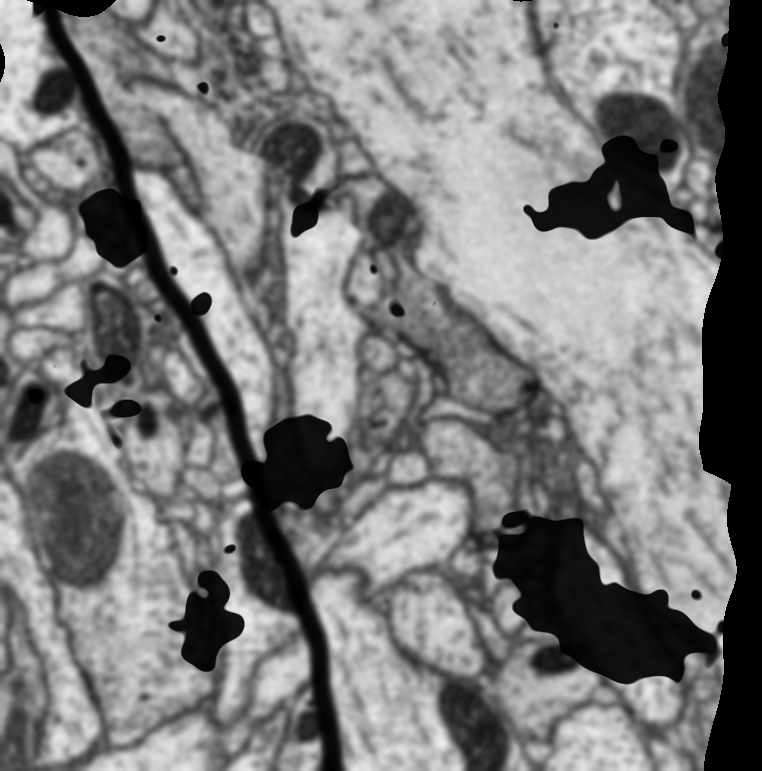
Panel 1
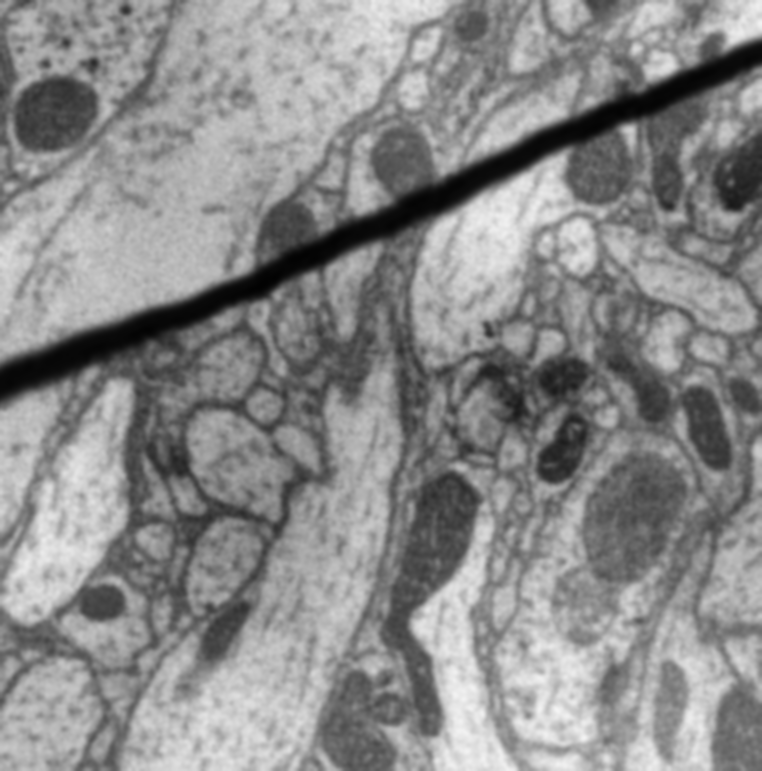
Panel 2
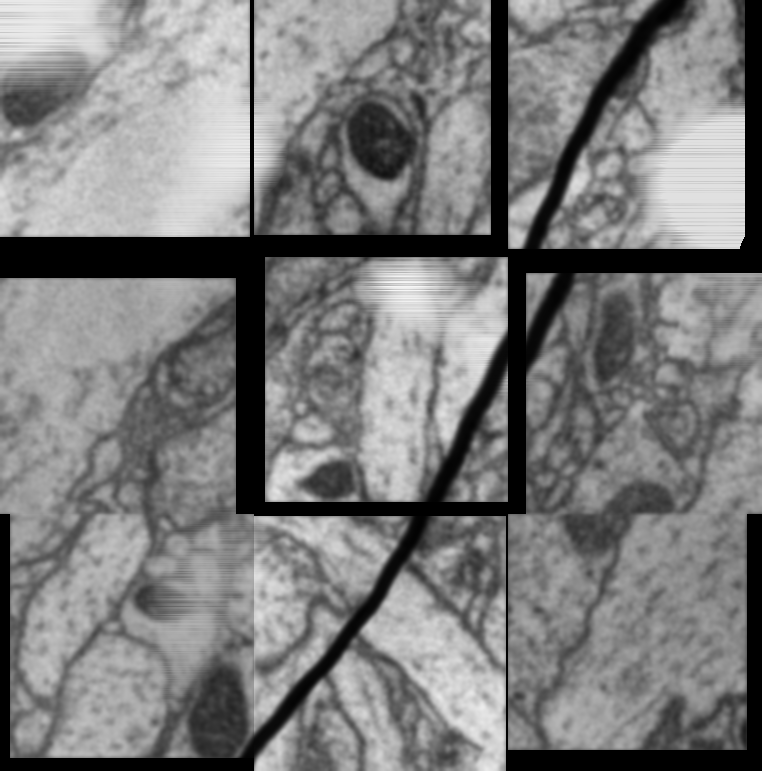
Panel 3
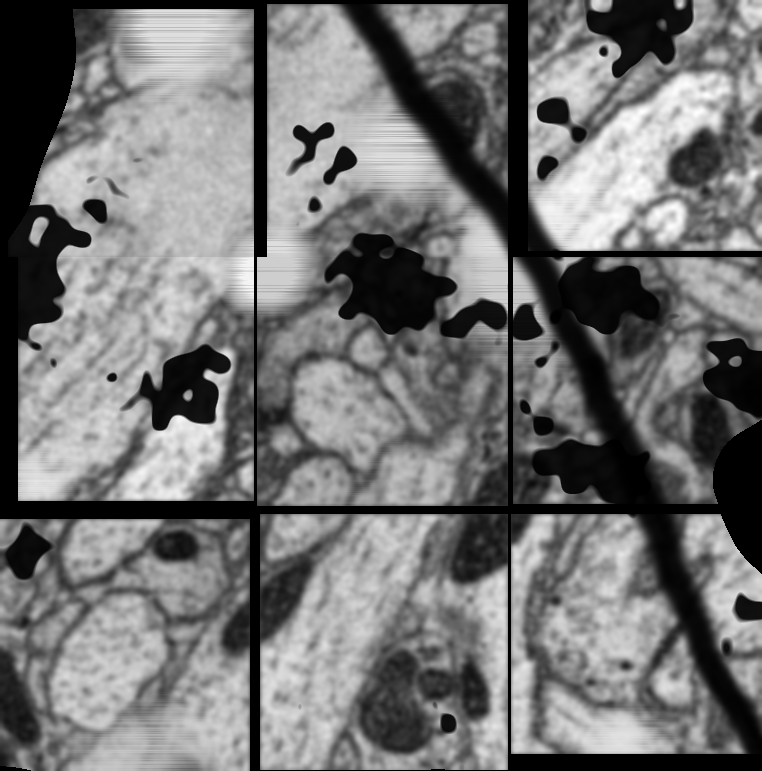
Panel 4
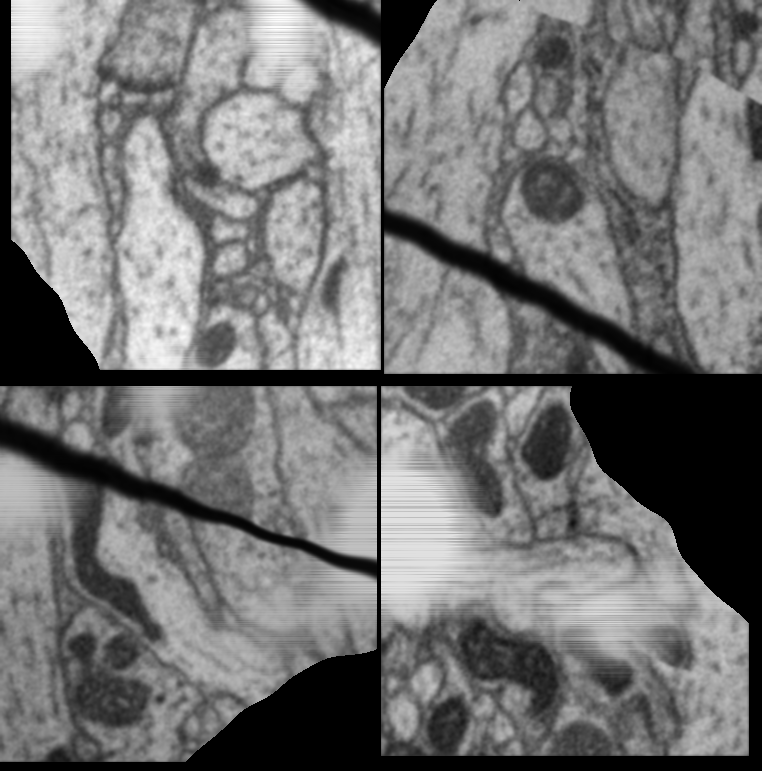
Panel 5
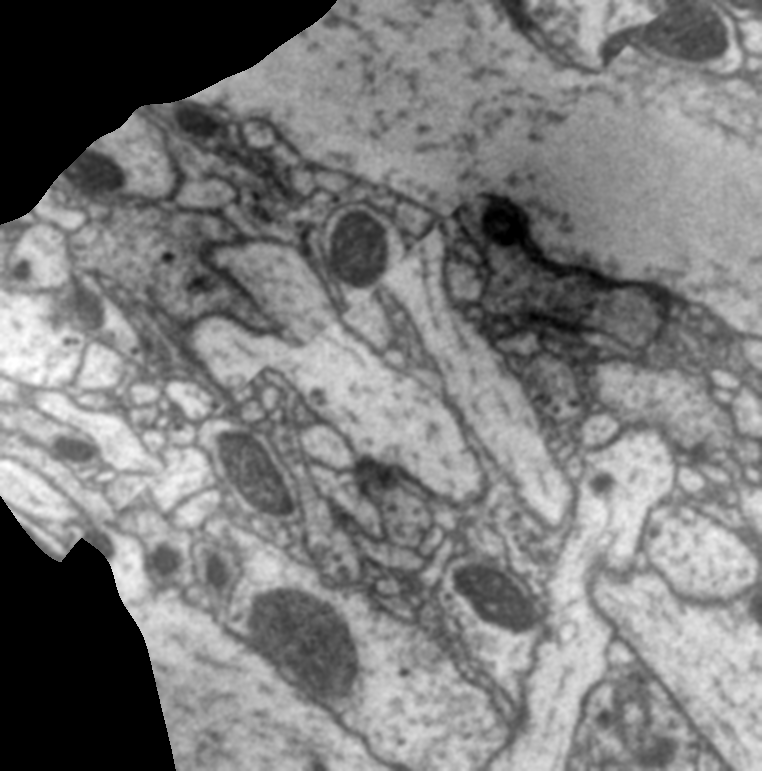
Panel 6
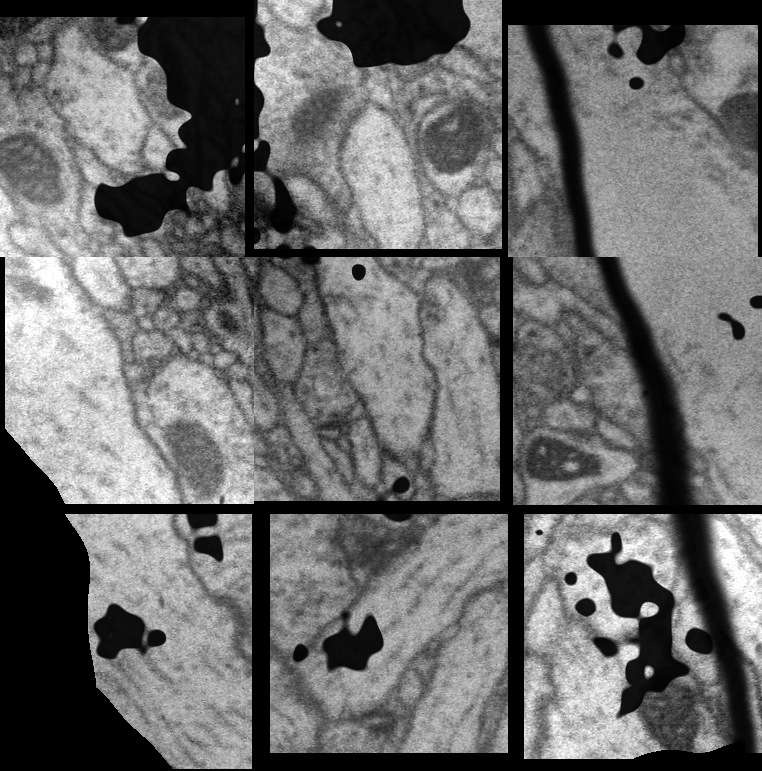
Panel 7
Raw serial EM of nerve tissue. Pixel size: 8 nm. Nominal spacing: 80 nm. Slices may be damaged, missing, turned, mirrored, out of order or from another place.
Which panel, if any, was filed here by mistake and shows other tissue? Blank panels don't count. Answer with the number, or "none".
none

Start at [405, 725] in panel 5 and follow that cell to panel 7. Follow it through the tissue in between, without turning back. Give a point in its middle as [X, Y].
[277, 288]

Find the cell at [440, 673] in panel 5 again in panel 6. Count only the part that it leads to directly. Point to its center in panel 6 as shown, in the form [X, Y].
[343, 488]

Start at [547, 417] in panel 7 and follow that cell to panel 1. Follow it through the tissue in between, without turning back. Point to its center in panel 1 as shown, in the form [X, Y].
[409, 467]

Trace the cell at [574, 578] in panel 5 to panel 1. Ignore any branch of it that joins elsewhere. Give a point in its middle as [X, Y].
[30, 285]

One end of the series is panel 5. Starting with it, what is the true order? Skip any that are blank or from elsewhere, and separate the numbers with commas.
5, 2, 4, 1, 6, 3, 7

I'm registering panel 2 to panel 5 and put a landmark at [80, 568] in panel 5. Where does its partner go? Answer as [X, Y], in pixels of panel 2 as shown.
[392, 616]

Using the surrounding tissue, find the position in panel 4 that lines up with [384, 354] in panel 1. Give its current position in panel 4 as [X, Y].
[430, 255]

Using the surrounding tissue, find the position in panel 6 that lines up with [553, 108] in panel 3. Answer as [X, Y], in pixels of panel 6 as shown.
[191, 280]

